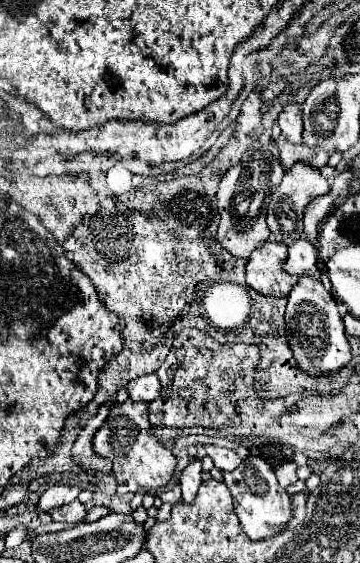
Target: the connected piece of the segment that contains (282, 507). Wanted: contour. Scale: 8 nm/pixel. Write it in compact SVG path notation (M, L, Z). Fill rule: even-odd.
M261 457L243 459L235 471L225 473L225 483L233 495L233 507L235 515L239 517L241 529L245 531L247 537L251 537L251 541L261 541L267 539L269 535L277 535L291 521L293 517L291 497L285 489L279 487L271 465Z

